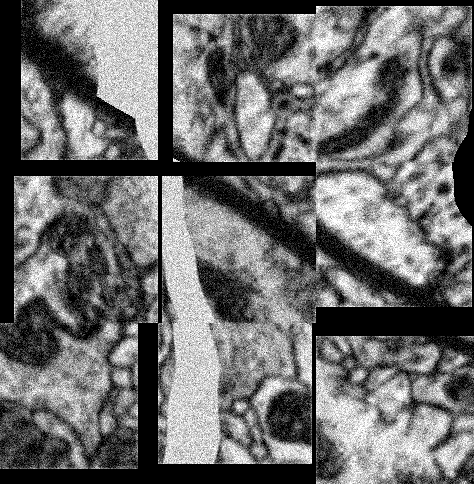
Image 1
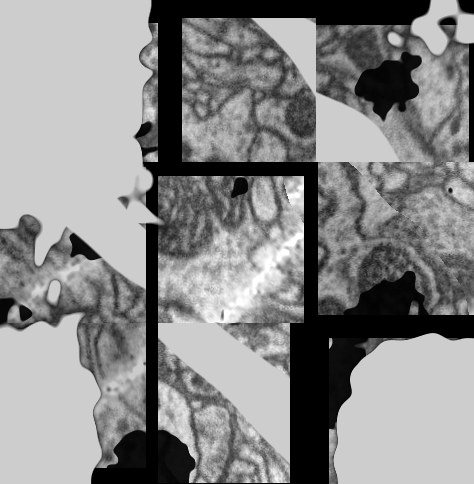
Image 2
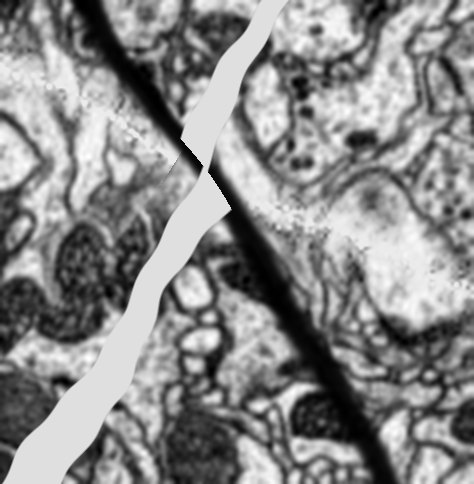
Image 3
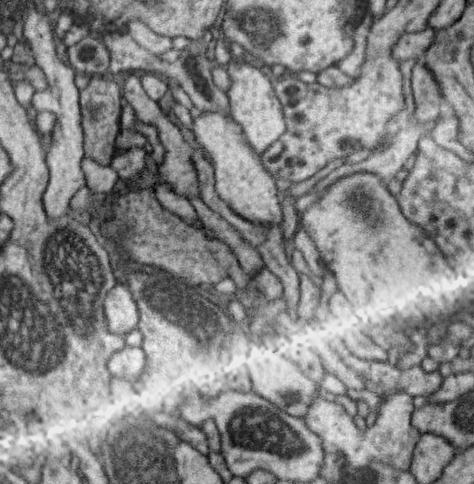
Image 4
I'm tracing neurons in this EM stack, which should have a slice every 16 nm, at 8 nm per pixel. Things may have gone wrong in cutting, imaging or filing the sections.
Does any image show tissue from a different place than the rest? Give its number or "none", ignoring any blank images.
none

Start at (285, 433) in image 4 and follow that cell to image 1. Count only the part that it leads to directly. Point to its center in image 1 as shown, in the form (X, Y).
(296, 425)

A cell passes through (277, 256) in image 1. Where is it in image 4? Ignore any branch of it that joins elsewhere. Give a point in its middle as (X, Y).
(268, 285)

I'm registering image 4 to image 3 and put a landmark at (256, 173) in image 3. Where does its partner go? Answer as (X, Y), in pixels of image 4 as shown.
(251, 168)

